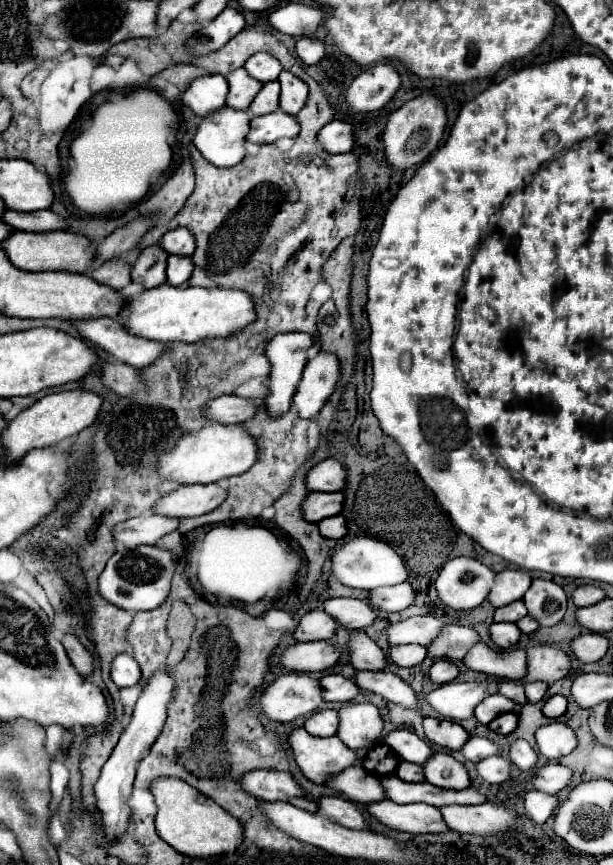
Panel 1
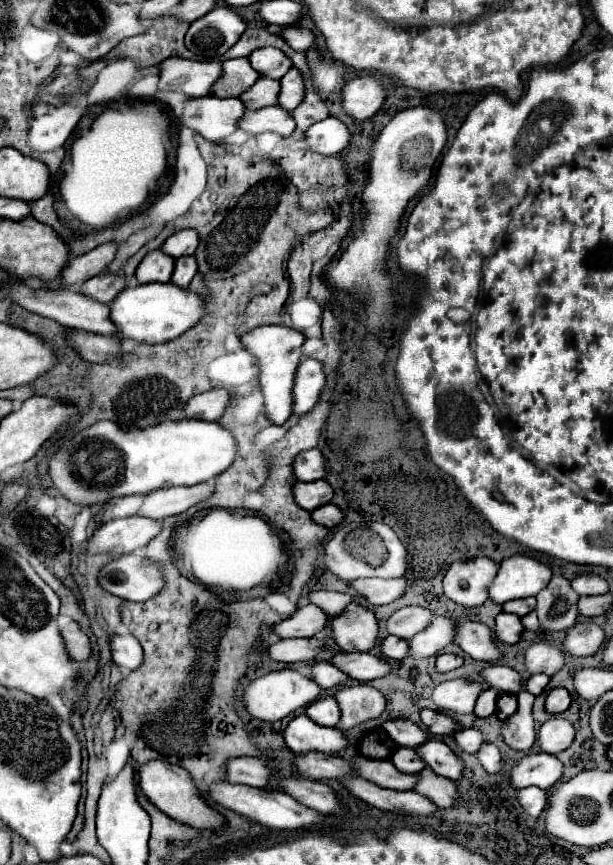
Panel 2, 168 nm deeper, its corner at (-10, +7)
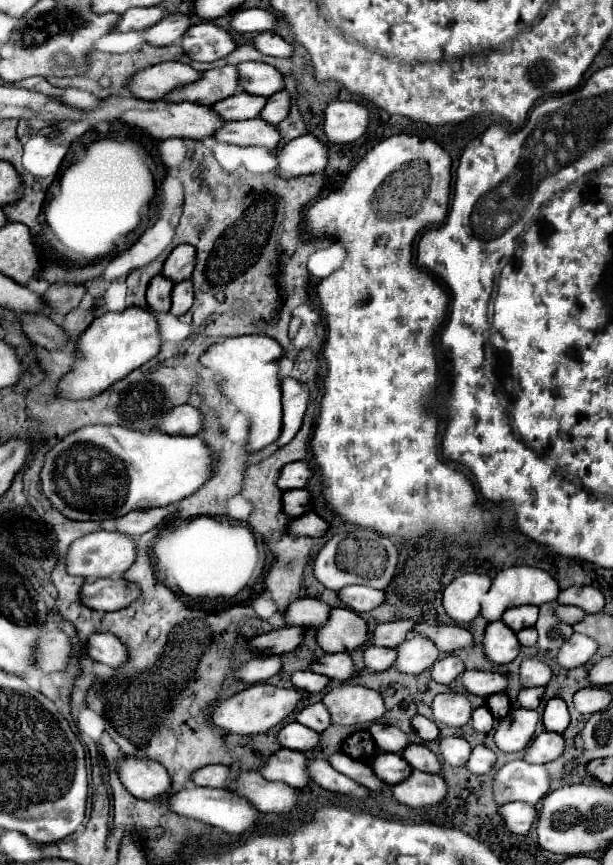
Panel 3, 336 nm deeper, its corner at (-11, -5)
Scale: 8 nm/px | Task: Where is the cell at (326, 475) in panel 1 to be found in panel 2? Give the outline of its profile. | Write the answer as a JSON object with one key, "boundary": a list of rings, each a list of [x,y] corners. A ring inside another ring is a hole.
{"boundary":[[[317,448],[299,454],[293,466],[295,466],[295,478],[299,478],[301,482],[315,482],[325,476],[325,458]]]}

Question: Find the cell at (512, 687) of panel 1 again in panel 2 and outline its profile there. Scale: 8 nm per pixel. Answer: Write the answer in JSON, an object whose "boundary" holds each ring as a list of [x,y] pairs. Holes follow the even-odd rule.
{"boundary":[[[493,664],[481,670],[481,678],[495,690],[517,694],[521,690],[521,678],[519,674],[503,664]]]}

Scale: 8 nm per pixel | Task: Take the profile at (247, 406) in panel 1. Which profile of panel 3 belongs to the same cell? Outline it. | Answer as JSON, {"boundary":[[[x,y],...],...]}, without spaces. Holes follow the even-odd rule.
{"boundary":[[[176,406],[164,416],[160,422],[160,430],[166,434],[180,434],[180,436],[196,436],[204,430],[204,416],[194,406]]]}

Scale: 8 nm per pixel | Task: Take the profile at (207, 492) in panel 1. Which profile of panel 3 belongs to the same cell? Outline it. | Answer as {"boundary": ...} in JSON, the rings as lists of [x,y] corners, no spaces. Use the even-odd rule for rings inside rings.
{"boundary":[[[148,508],[148,510],[134,510],[132,514],[126,514],[124,518],[118,520],[116,530],[130,534],[130,536],[140,536],[156,526],[160,526],[166,518],[174,514],[172,508]]]}

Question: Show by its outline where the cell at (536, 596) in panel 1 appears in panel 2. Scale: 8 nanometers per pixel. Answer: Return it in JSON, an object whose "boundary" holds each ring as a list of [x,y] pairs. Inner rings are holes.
{"boundary":[[[553,576],[545,590],[537,594],[537,608],[541,628],[545,632],[567,630],[577,620],[577,600],[579,594],[571,588],[569,580]]]}

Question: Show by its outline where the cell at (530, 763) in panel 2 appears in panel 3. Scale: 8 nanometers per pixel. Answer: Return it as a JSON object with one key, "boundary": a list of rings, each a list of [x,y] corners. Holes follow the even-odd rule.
{"boundary":[[[516,760],[502,766],[494,778],[494,796],[498,804],[528,802],[538,804],[550,790],[550,774],[544,766]]]}

